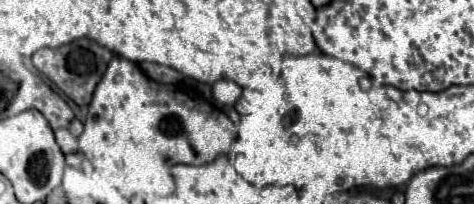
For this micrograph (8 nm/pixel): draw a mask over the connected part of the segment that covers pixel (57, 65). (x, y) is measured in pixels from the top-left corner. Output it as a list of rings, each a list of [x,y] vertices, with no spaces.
[[[77,39],[69,45],[61,45],[57,49],[41,49],[33,55],[33,65],[45,73],[69,99],[73,99],[79,107],[89,105],[93,97],[93,89],[97,87],[97,81],[101,81],[107,63],[111,61],[113,53],[109,49],[97,45],[95,41],[89,39]]]

